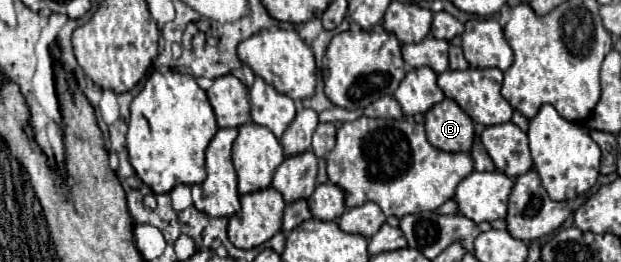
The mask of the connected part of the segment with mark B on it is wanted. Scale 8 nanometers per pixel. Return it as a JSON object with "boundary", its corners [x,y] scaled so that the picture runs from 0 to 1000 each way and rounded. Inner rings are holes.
{"boundary":[[[717,374],[684,435],[688,534],[713,580],[758,588],[765,489],[762,458],[739,412],[736,389]]]}

